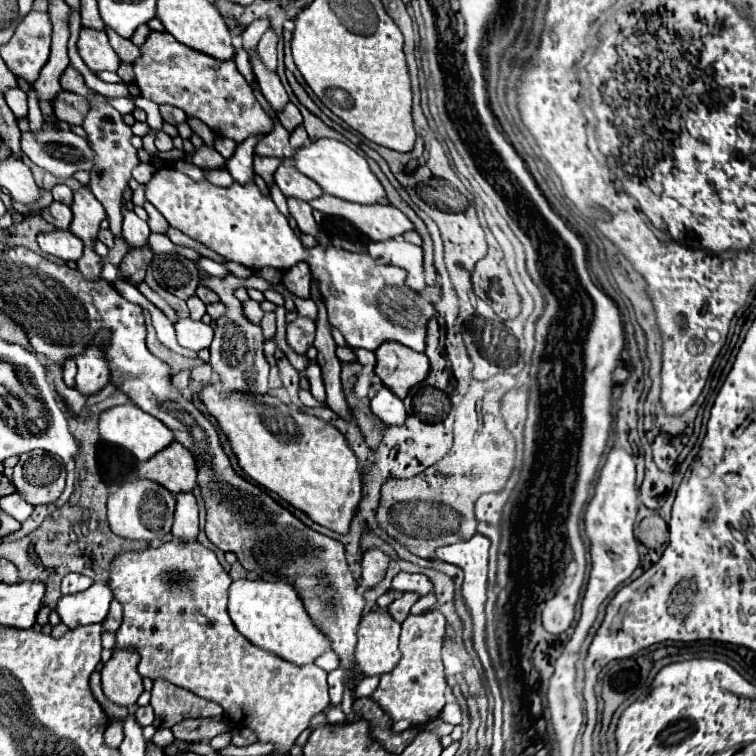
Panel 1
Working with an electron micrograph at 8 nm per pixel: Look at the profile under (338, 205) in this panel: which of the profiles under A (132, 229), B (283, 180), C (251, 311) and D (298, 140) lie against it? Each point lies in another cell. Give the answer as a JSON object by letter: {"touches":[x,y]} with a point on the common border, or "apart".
{"A":"apart","B":{"touches":[316,198]},"C":"apart","D":"apart"}

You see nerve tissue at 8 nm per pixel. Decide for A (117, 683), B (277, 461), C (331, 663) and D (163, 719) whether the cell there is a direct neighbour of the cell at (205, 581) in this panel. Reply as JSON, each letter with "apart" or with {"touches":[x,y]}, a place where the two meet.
{"A":{"touches":[139,657]},"B":"apart","C":{"touches":[320,667]},"D":{"touches":[192,692]}}

